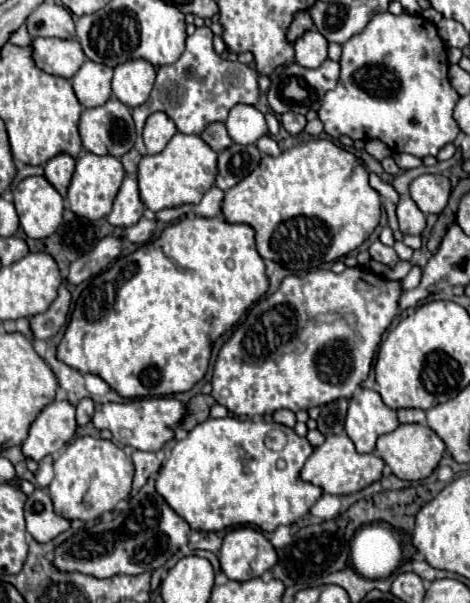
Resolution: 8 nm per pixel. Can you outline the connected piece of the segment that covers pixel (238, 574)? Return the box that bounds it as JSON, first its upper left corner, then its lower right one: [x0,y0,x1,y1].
[219,526,277,582]

